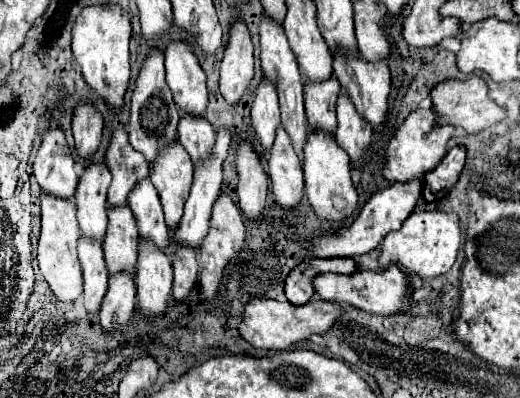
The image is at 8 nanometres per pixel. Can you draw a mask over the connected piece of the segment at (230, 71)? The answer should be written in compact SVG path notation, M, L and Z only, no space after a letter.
M234 22L230 28L230 42L220 64L220 94L230 104L236 106L250 80L254 78L254 58L252 42L244 22Z

